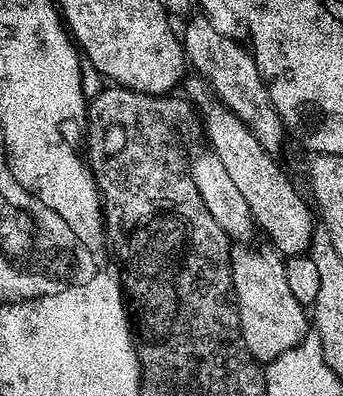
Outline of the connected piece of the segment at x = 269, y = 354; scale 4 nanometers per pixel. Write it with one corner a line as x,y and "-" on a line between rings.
236,247
231,250
230,256
232,259
232,293
236,303
236,310
240,316
240,330
242,331
242,339
246,343
246,347
250,351
250,355
255,357
261,363
272,361
278,355
282,355
282,351
288,351
290,347
294,347
303,339
309,336
310,333
310,317
306,312
305,306
298,303
298,299
294,299
294,294
290,291
290,286
286,284
286,271
284,270
285,258
277,253
271,247
263,247
264,249
244,249
248,247

